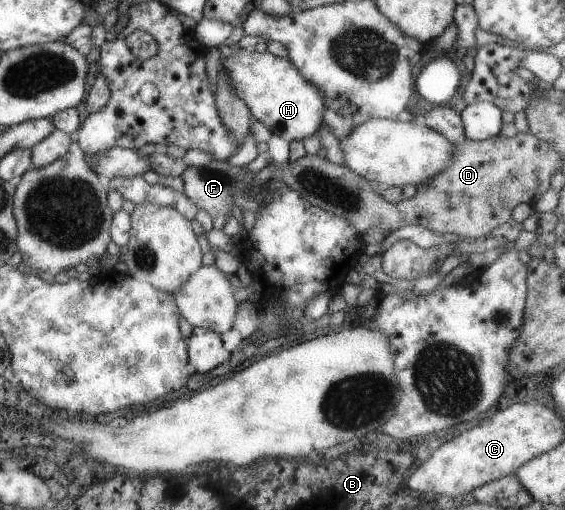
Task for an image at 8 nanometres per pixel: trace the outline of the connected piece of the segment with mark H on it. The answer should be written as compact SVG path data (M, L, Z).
M236 46L234 52L222 60L222 70L224 70L226 78L230 80L234 94L246 104L250 117L262 123L272 135L275 134L290 143L311 136L321 126L322 112L324 112L323 97L320 96L318 88L314 88L310 82L306 82L287 59L269 53L258 54L254 50L246 52Z

